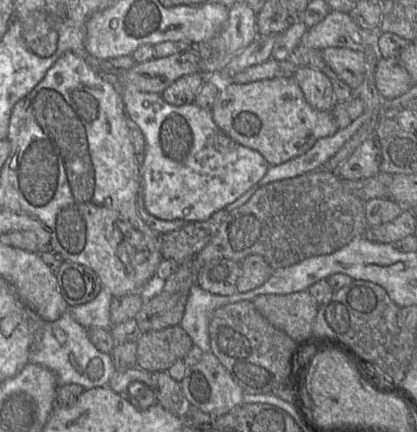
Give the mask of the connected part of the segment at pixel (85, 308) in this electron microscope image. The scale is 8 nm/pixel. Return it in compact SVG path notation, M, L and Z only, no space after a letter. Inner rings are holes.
M105 287L90 302L78 306L69 307L72 317L87 330L101 328L111 331L113 324L110 316L110 306L113 295Z

